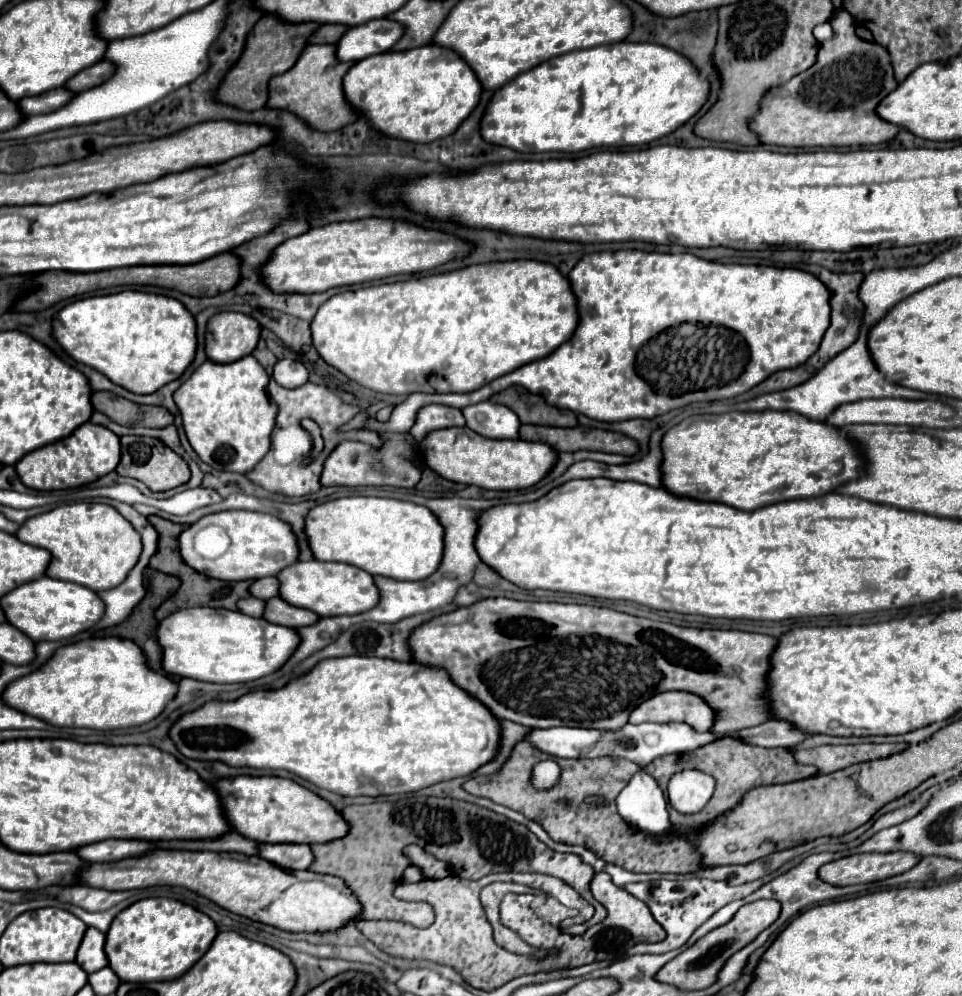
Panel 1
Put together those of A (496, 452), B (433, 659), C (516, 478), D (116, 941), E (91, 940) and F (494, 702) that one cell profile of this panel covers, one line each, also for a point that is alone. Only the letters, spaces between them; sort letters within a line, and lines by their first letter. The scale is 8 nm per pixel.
A C
B F
D
E

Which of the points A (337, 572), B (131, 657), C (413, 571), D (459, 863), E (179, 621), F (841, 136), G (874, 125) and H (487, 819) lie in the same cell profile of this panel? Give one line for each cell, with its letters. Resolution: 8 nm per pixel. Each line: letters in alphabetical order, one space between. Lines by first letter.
A
B
C
D H
E
F G

